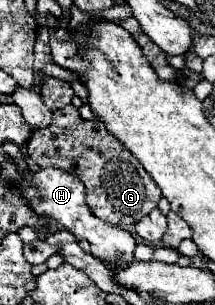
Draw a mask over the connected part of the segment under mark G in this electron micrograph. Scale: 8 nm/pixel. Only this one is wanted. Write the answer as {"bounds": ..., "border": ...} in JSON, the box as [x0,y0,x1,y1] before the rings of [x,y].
{"bounds":[27,104,161,229],"border":[[[72,104],[55,111],[53,123],[47,129],[33,131],[31,139],[27,141],[27,157],[41,169],[55,167],[55,169],[69,171],[71,175],[81,179],[81,183],[85,185],[85,191],[87,191],[87,207],[91,207],[95,217],[99,217],[105,223],[111,223],[115,227],[123,227],[123,229],[131,227],[133,223],[143,219],[149,211],[153,211],[161,199],[161,191],[155,185],[155,181],[147,175],[147,171],[141,167],[141,163],[123,147],[123,143],[119,143],[119,139],[115,139],[105,129],[105,123],[99,119],[91,119],[91,121],[83,119],[77,107]]]}

